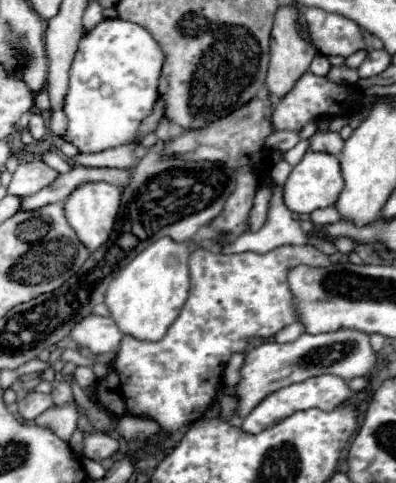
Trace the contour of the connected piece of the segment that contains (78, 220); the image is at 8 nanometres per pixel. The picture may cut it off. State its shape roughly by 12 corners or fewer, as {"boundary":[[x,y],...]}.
{"boundary":[[86,183],[68,197],[66,219],[90,253],[108,241],[120,189]]}

